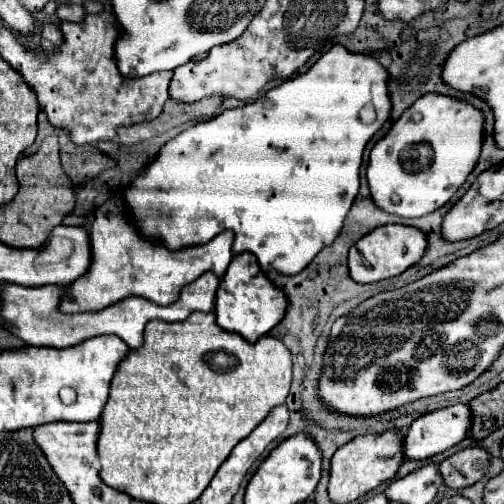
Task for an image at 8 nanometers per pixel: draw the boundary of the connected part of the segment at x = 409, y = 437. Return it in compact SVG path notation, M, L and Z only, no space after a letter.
M453 405L453 407L425 413L419 419L415 419L411 423L411 427L407 429L407 433L403 437L403 457L407 461L423 461L433 455L439 455L439 453L447 451L449 447L457 445L469 433L469 427L471 427L469 405Z

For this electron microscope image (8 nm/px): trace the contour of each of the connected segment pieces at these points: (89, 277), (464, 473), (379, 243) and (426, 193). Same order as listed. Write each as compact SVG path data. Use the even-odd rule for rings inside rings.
M119 195L107 199L97 211L95 221L89 229L91 241L91 265L85 275L67 285L65 295L59 301L59 311L79 313L79 311L101 311L125 297L139 295L151 299L157 305L171 305L177 301L181 289L211 271L217 277L223 277L231 259L233 231L225 231L209 241L209 245L185 247L181 251L169 251L165 245L155 245L143 239L137 229L123 215L125 207Z
M481 447L463 449L439 465L441 479L451 489L463 489L477 483L489 467L489 455Z
M383 225L361 237L349 249L349 277L357 283L373 283L401 275L405 269L415 265L427 249L427 237L415 227L407 225Z
M425 95L425 99L417 99L413 107L409 107L389 129L389 133L375 143L369 155L367 165L367 183L371 191L373 203L391 215L399 215L405 219L423 217L443 207L453 193L465 183L467 175L473 171L483 143L483 113L473 105L457 99L449 99L443 95Z

